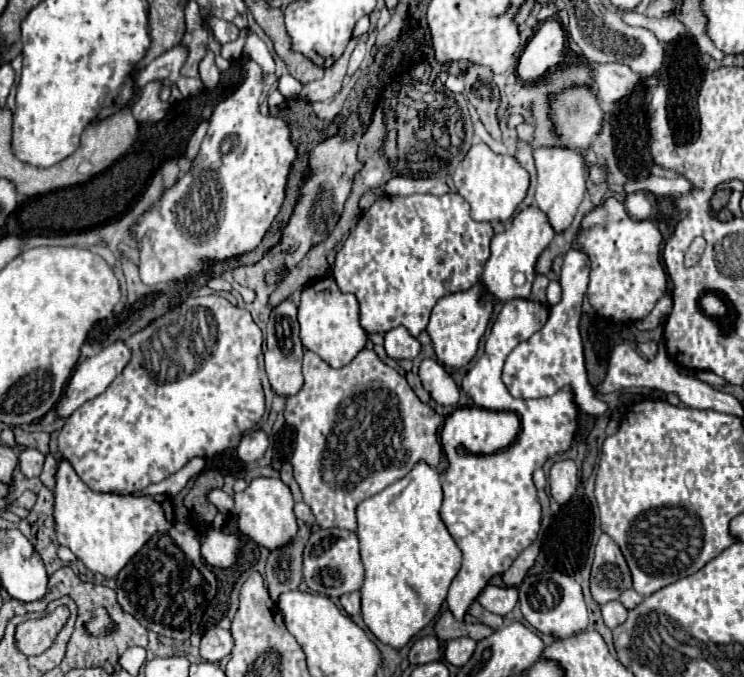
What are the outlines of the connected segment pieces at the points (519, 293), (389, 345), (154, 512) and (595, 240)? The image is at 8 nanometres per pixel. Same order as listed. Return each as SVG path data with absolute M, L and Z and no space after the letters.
M528 206L520 210L510 228L500 234L494 234L490 242L490 258L484 266L482 282L488 292L492 292L500 302L508 302L512 298L528 298L534 282L534 264L538 256L548 248L554 238L552 226L548 226L548 216L538 206Z
M398 326L398 328L390 330L390 332L386 332L384 350L386 350L388 358L414 360L420 354L420 342L414 336L410 336L406 328Z
M60 458L56 468L56 490L54 490L54 522L56 536L62 546L68 546L78 560L82 560L92 572L102 576L116 576L126 562L148 542L152 534L170 530L174 524L174 512L170 498L162 504L152 496L132 496L132 494L104 494L90 490L72 464Z
M614 196L606 198L582 218L574 242L584 242L584 250L590 258L590 284L586 296L600 316L616 324L638 322L652 312L662 296L666 296L668 278L660 258L660 230L650 220L630 218L624 202Z

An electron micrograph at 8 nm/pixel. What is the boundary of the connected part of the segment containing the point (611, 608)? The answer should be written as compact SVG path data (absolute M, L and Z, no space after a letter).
M608 602L602 606L602 618L604 618L608 628L616 628L616 626L626 622L628 610L620 602Z

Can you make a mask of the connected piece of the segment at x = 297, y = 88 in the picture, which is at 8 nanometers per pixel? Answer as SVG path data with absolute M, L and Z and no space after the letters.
M282 75L279 78L278 89L285 99L296 99L303 88L303 85L290 75Z

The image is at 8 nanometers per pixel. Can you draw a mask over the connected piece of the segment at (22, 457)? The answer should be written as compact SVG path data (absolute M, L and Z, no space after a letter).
M24 448L20 454L18 454L18 460L22 464L22 472L30 478L36 470L40 472L42 470L42 464L44 464L44 454L36 448Z

